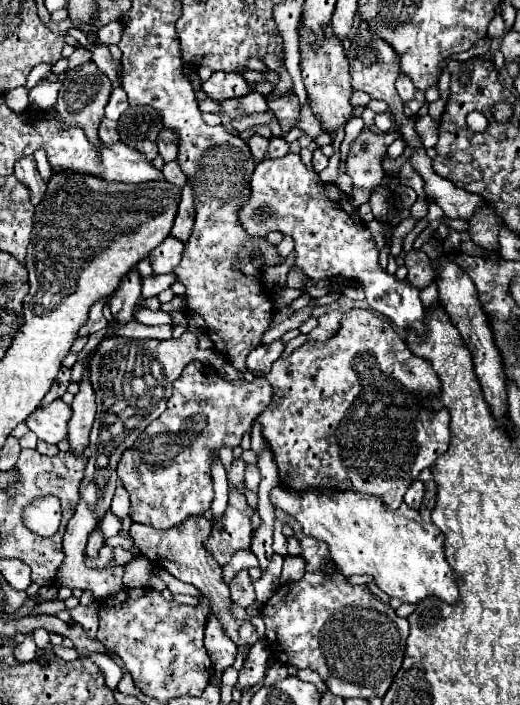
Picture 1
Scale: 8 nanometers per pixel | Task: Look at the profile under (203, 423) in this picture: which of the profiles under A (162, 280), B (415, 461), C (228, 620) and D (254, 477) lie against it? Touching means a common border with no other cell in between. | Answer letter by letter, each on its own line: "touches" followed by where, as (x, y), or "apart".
A: apart
B: touches (270, 385)
C: touches (168, 528)
D: apart

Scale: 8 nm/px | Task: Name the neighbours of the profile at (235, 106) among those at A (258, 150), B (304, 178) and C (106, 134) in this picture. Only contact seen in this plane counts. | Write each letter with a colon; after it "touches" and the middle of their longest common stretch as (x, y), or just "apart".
A: apart
B: apart
C: apart

